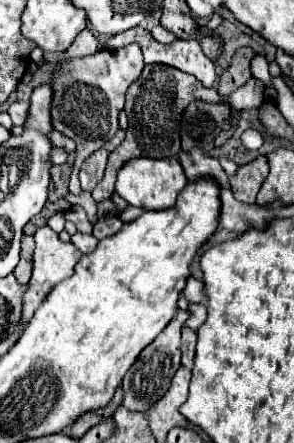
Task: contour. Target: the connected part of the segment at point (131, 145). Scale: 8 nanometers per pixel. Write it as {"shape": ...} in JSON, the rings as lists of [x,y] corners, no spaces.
{"shape":[[[146,65],[142,75],[130,85],[126,93],[126,115],[128,115],[128,131],[126,139],[122,145],[118,145],[110,157],[108,157],[108,167],[104,173],[104,179],[96,185],[92,191],[92,197],[96,203],[102,203],[114,193],[114,181],[118,169],[138,157],[152,157],[152,159],[162,159],[162,157],[178,157],[180,153],[180,119],[192,101],[198,101],[198,87],[202,83],[188,73],[182,73],[176,67],[170,65]]]}

